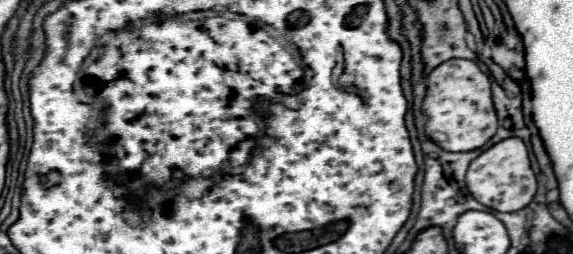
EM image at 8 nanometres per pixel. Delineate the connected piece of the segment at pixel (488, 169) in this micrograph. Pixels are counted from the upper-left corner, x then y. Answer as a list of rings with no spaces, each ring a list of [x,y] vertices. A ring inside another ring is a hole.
[[[510,137],[502,143],[492,145],[488,151],[484,151],[478,159],[474,159],[474,163],[470,163],[470,169],[466,173],[466,183],[468,183],[468,191],[480,203],[486,203],[486,207],[494,211],[524,209],[536,195],[536,177],[530,167],[528,149],[522,143],[522,139]]]

